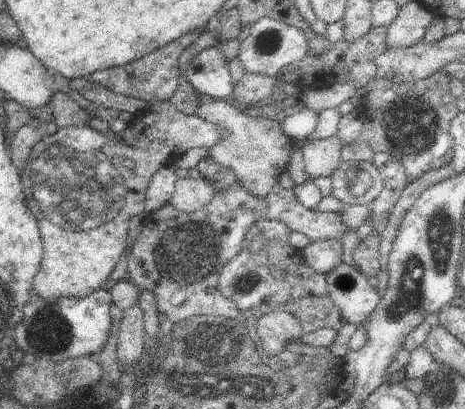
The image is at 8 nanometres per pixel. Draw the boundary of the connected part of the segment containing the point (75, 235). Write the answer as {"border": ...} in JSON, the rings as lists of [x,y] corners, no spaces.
{"border":[[[170,101],[161,102],[160,104],[151,103],[151,107],[146,112],[136,116],[132,124],[127,125],[122,131],[115,133],[110,139],[104,138],[98,131],[72,130],[71,127],[68,130],[57,131],[55,134],[40,140],[32,148],[30,157],[27,159],[23,172],[20,175],[27,204],[30,206],[30,211],[33,211],[41,233],[43,258],[40,269],[34,278],[34,290],[36,295],[39,295],[42,299],[58,298],[59,296],[80,299],[88,297],[95,291],[108,286],[108,276],[112,273],[114,265],[116,265],[126,247],[125,242],[130,219],[136,214],[144,215],[145,213],[147,187],[154,173],[159,170],[159,167],[167,166],[168,164],[174,165],[175,161],[180,159],[188,149],[192,149],[192,147],[200,147],[200,149],[206,147],[206,149],[210,150],[222,139],[222,129],[218,125],[195,115],[187,116],[176,106],[172,105]]]}

